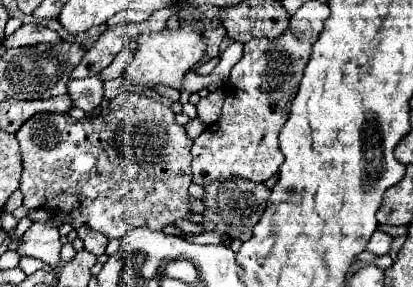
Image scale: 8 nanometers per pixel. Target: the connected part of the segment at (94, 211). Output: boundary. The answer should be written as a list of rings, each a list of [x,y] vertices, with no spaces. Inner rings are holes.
[[[120,94],[102,112],[82,120],[74,120],[70,114],[38,114],[24,122],[16,138],[24,160],[20,182],[24,206],[60,214],[62,222],[72,228],[88,226],[108,238],[124,238],[128,230],[138,226],[162,230],[178,220],[186,220],[192,210],[190,204],[194,198],[188,194],[188,186],[192,184],[192,140],[186,128],[176,122],[174,110],[162,102],[140,94]]]

